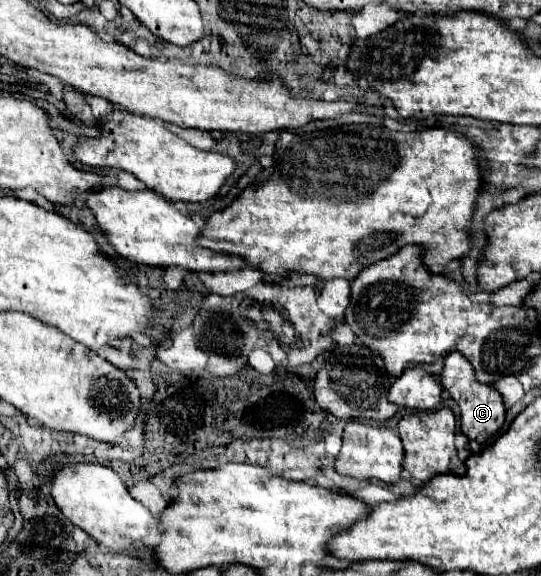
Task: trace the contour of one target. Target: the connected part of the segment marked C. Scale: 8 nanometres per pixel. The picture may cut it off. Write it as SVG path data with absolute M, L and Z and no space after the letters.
M448 354L446 356L446 366L442 370L442 386L450 392L450 396L458 402L460 406L460 430L468 436L468 438L476 438L476 440L488 440L498 428L502 428L504 424L504 402L502 396L488 384L482 384L476 380L476 372L472 368L472 364L460 354Z

